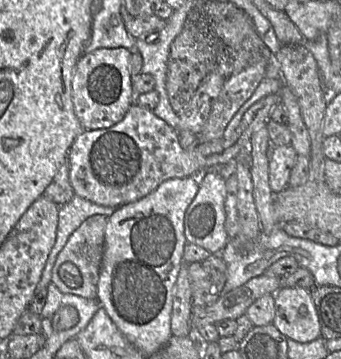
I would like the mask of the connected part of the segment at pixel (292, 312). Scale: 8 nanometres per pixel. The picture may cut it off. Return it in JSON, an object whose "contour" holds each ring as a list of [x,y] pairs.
{"contour":[[[280,288],[275,293],[272,324],[287,338],[300,343],[321,336],[320,322],[310,289]]]}

